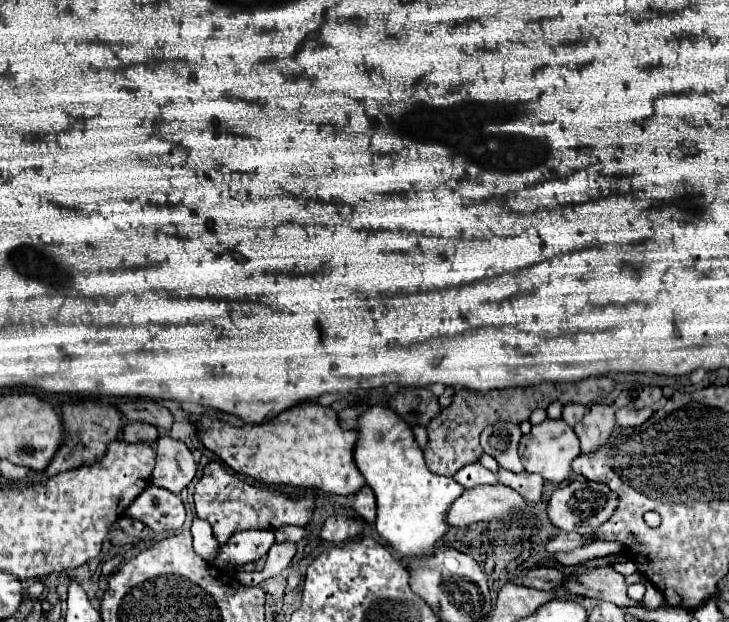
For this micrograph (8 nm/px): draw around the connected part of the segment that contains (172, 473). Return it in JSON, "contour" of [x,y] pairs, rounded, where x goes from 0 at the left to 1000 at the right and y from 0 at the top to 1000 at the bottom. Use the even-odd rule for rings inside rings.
{"contour":[[[232,698],[215,704],[215,746],[207,772],[213,781],[246,794],[265,772],[267,756],[265,730],[251,711],[237,707]]]}

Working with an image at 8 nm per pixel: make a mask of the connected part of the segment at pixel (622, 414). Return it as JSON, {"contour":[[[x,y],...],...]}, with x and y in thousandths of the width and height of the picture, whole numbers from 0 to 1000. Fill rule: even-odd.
{"contour":[[[852,656],[844,662],[844,672],[846,672],[846,682],[860,688],[860,685],[874,685],[874,659],[868,656]]]}

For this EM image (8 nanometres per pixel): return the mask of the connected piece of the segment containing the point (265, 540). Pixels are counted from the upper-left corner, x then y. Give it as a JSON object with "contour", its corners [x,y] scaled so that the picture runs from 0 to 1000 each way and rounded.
{"contour":[[[333,852],[322,855],[309,875],[298,881],[295,910],[325,913],[355,900],[374,878],[377,862],[372,852]]]}

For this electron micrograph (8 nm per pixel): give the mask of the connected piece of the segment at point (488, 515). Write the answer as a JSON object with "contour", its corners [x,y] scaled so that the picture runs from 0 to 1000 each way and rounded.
{"contour":[[[654,781],[638,788],[624,810],[613,820],[613,842],[619,846],[643,846],[649,839],[674,839],[687,836],[695,839],[706,823],[717,823],[717,839],[734,836],[723,807],[701,785],[682,781]]]}

